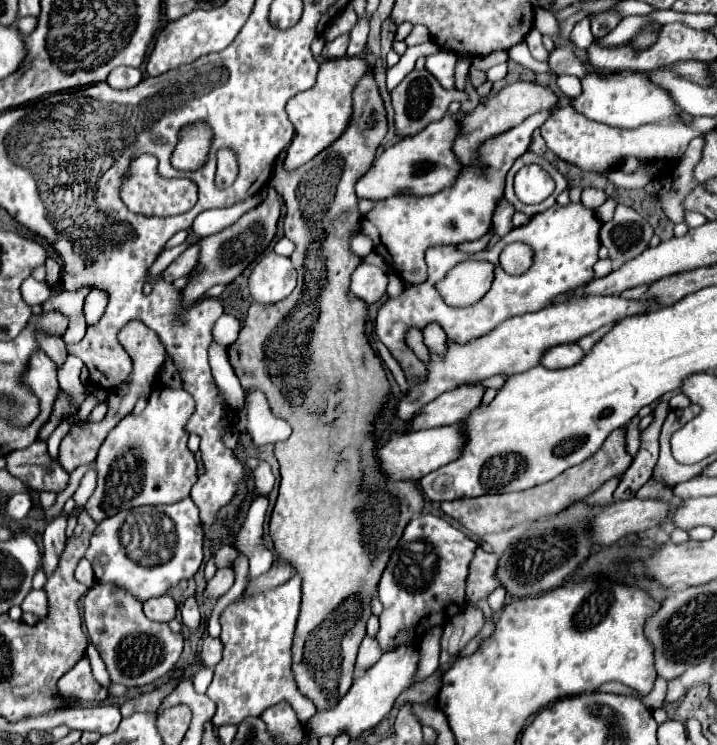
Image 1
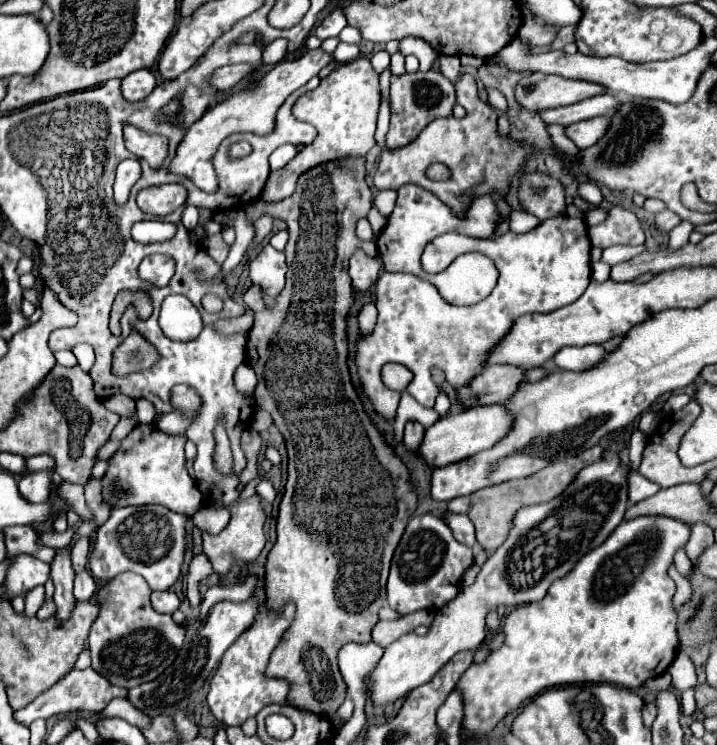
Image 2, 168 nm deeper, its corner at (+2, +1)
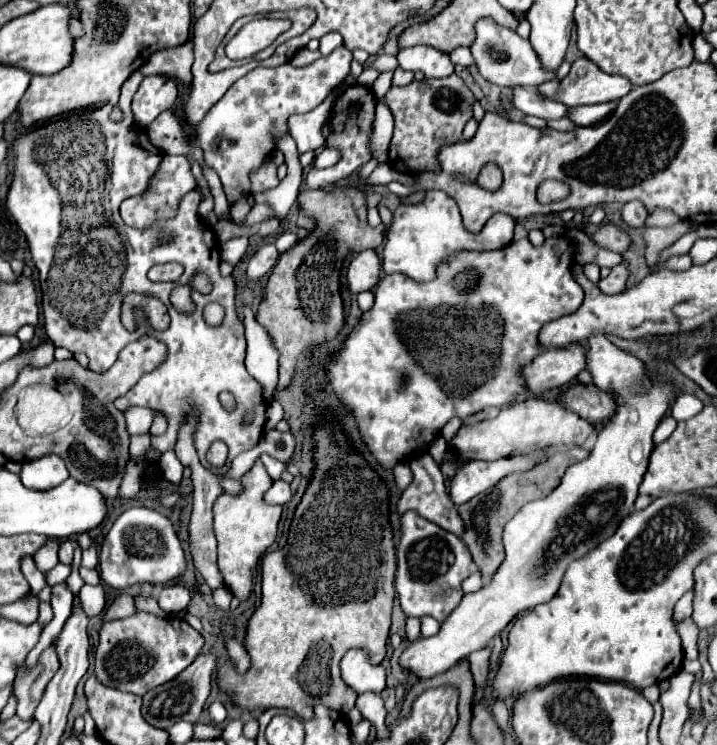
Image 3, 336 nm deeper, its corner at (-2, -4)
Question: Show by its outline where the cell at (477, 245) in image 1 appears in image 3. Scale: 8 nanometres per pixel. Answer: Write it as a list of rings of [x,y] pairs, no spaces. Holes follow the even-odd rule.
[[[578,58],[574,64],[572,64],[572,70],[566,78],[558,80],[550,80],[550,82],[544,82],[536,88],[542,96],[546,96],[548,100],[556,100],[556,102],[562,102],[570,108],[574,106],[586,106],[586,104],[600,104],[600,102],[612,102],[612,100],[620,100],[622,96],[626,96],[630,90],[632,90],[632,82],[624,76],[612,76],[612,74],[606,74],[602,72],[600,68],[596,68],[596,64],[588,62],[586,58]]]

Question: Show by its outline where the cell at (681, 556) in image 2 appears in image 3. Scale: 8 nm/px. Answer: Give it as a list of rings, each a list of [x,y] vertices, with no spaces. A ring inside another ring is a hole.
[[[688,590],[688,592],[678,600],[678,604],[676,604],[676,608],[674,608],[674,618],[678,618],[678,622],[684,620],[684,618],[688,618],[688,616],[692,614],[692,600],[694,600],[694,592],[692,592],[692,590]]]

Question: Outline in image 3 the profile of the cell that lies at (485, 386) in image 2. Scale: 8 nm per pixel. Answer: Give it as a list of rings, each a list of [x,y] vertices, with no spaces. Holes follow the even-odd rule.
[[[576,344],[576,348],[544,350],[522,368],[522,378],[526,390],[540,396],[550,388],[568,384],[580,370],[584,370],[584,346]]]

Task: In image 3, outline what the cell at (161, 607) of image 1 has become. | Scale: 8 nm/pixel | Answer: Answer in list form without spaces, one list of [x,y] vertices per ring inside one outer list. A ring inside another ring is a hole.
[[[172,584],[172,586],[164,586],[160,596],[158,596],[158,606],[166,612],[166,614],[178,614],[182,612],[190,602],[190,592],[186,586],[182,584]]]

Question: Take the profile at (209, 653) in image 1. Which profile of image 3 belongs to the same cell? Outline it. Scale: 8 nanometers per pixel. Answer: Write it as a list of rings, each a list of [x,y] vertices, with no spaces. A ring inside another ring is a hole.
[[[212,652],[198,654],[198,658],[184,672],[180,672],[174,680],[150,690],[142,698],[142,716],[144,716],[144,720],[148,720],[148,724],[152,724],[156,728],[168,728],[170,724],[174,724],[178,720],[196,722],[198,716],[202,714],[206,698],[210,696],[212,674],[216,670],[216,662],[218,662],[218,658]]]

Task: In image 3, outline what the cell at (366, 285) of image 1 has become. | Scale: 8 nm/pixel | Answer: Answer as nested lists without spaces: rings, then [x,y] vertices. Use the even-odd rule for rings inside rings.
[[[362,250],[348,266],[348,288],[352,294],[374,290],[380,280],[380,258],[374,250]]]

